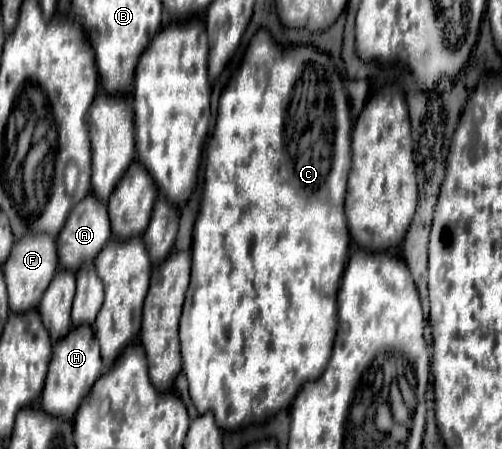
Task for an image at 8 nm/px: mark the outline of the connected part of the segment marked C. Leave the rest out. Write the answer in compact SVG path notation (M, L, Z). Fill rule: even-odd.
M258 30L250 42L244 62L238 74L230 80L220 96L218 120L212 134L212 146L208 146L206 174L204 174L204 192L202 206L194 226L194 244L192 244L192 280L190 296L192 302L186 302L182 322L180 322L180 344L182 344L182 372L188 380L190 398L200 414L212 412L216 424L226 432L238 432L240 426L252 424L260 418L272 416L282 408L288 408L298 394L298 388L310 380L318 380L326 370L326 364L332 354L334 336L338 330L338 284L348 262L350 234L344 220L344 192L346 180L350 174L350 106L342 86L342 78L330 60L330 56L318 52L312 46L294 46L282 50L266 30Z

